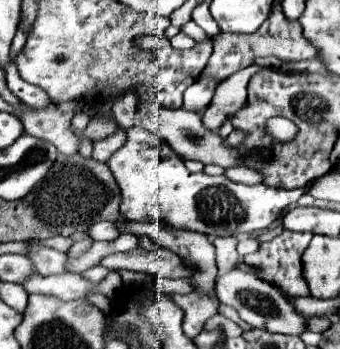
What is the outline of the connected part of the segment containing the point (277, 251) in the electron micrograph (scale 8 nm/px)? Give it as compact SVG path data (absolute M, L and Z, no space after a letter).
M284 230L280 236L264 242L258 252L244 256L244 264L246 266L252 266L256 270L256 274L258 274L260 280L266 280L266 282L278 286L288 296L294 296L294 298L308 296L310 294L308 292L308 286L300 278L300 268L302 268L300 266L300 256L308 248L310 240L312 240L312 234L310 232L290 232L290 230Z

